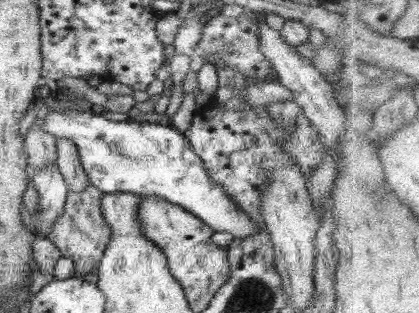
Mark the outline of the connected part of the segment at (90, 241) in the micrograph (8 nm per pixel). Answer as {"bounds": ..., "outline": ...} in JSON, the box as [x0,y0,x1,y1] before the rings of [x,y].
{"bounds":[47,185,111,277],"outline":[[[93,185],[87,186],[79,193],[68,191],[63,214],[55,220],[51,227],[51,233],[47,235],[47,238],[55,244],[63,257],[74,261],[74,273],[78,277],[96,271],[100,259],[109,245],[111,227],[107,225],[101,214],[101,197],[103,195],[103,191],[97,190]]]}

